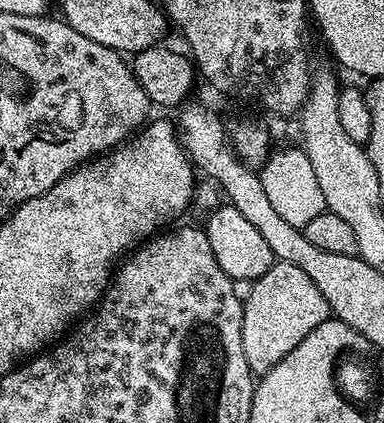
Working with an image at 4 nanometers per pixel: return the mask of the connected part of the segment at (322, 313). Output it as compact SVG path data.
M276 261L260 279L250 284L248 299L243 301L241 345L251 372L262 377L281 357L293 353L330 315L329 305L313 280L302 269L297 269L297 265Z

